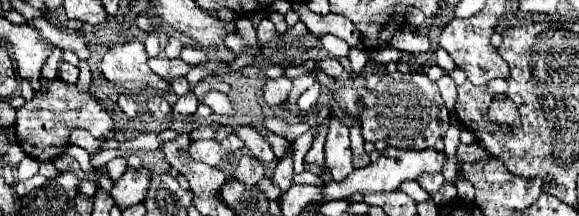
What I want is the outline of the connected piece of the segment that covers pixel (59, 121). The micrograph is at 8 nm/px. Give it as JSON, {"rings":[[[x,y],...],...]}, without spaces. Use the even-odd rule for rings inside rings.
{"rings":[[[62,80],[48,82],[42,94],[34,94],[30,102],[18,108],[16,120],[18,144],[28,156],[40,162],[52,160],[64,152],[72,128],[84,128],[94,138],[108,138],[116,130],[116,122],[112,120],[112,112],[102,110],[102,106],[92,98],[90,92],[80,92],[76,84],[66,84]]]}

